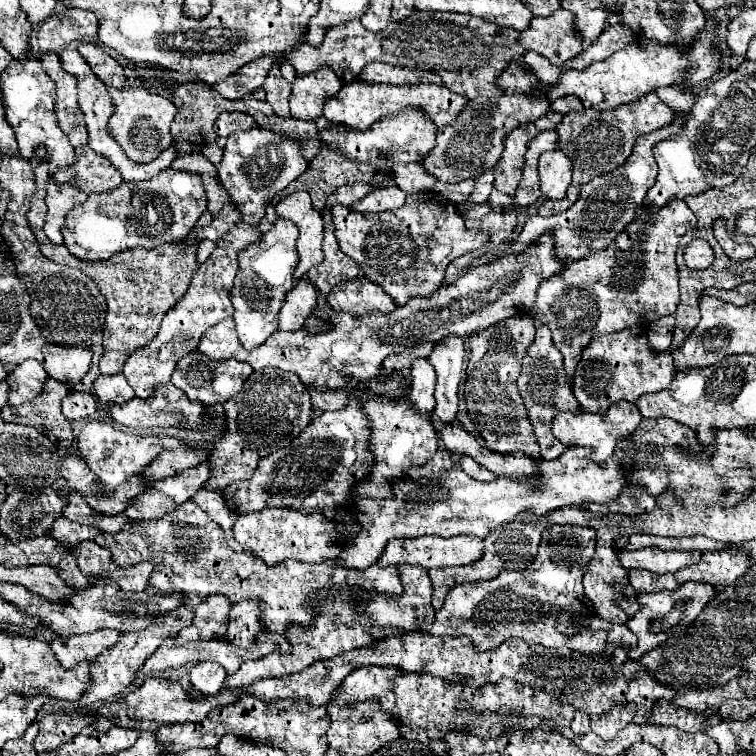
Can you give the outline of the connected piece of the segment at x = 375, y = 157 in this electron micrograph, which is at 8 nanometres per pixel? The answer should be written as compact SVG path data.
M407 107L399 115L375 123L367 131L357 131L357 129L345 127L345 125L333 125L331 129L323 129L319 133L321 133L323 145L337 149L341 155L345 155L349 159L369 163L377 171L381 171L381 169L391 169L393 165L405 165L405 163L421 161L429 153L429 149L433 149L437 129L431 123L431 119L425 117L419 109Z

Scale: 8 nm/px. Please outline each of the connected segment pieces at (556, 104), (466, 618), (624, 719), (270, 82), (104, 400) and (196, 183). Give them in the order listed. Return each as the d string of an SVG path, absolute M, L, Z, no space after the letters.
M565 95L565 97L561 97L561 99L555 99L555 101L551 103L551 109L557 111L557 113L561 113L561 115L565 115L565 113L569 113L569 111L581 111L583 105L581 105L581 101L579 101L575 95Z
M549 525L541 533L541 543L539 543L539 555L533 561L533 565L525 571L503 571L497 579L489 581L479 581L479 583L463 583L453 587L447 593L447 599L443 607L435 613L435 621L431 627L421 627L421 631L431 633L431 635L467 635L471 643L477 643L477 647L499 647L503 641L517 637L523 639L529 645L543 645L549 649L557 647L569 647L573 651L583 651L583 653L603 653L609 643L607 643L607 631L591 631L587 627L575 627L577 633L573 637L561 635L555 631L555 619L557 611L571 610L581 611L586 609L584 588L582 579L587 571L587 563L591 561L595 552L596 533L589 527L579 527L579 525Z
M625 701L623 705L615 705L609 713L591 715L591 731L595 731L605 741L613 739L617 731L621 731L623 727L633 721L633 715L635 715L635 707Z
M271 71L263 89L267 93L267 101L271 103L275 115L279 115L281 119L287 119L289 117L289 95L291 95L289 81L285 81L277 71Z
M101 375L95 381L95 395L103 407L103 411L110 415L109 404L122 404L135 397L131 385L123 375Z
M165 169L153 179L139 183L123 181L113 191L89 195L83 205L69 211L61 233L71 255L81 261L101 261L131 247L153 249L171 241L183 241L205 211L207 199L201 177Z

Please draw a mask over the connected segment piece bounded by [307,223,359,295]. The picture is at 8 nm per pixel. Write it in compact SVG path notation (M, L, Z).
M333 223L325 225L325 239L323 239L323 263L319 263L317 267L311 267L307 271L307 277L315 283L315 287L323 293L329 295L329 291L339 285L345 283L349 279L355 279L359 275L359 265L347 257L345 253L339 251L335 233L333 233Z

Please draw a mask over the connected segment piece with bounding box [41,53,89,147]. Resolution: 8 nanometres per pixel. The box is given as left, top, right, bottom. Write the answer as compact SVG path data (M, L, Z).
M53 53L43 55L41 65L57 87L55 113L57 113L57 119L59 119L59 127L69 137L73 147L87 145L89 133L87 133L87 127L85 127L85 119L81 115L81 107L77 103L77 79L63 71L63 67L59 63L59 57L53 55Z

